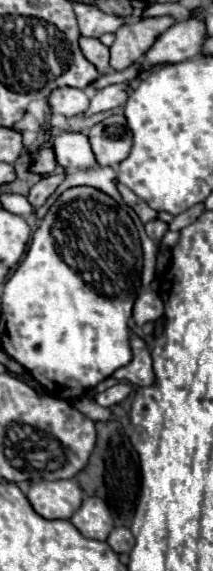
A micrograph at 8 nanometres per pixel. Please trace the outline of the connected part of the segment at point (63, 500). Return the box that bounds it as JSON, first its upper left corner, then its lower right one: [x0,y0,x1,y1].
[27,479,83,519]

